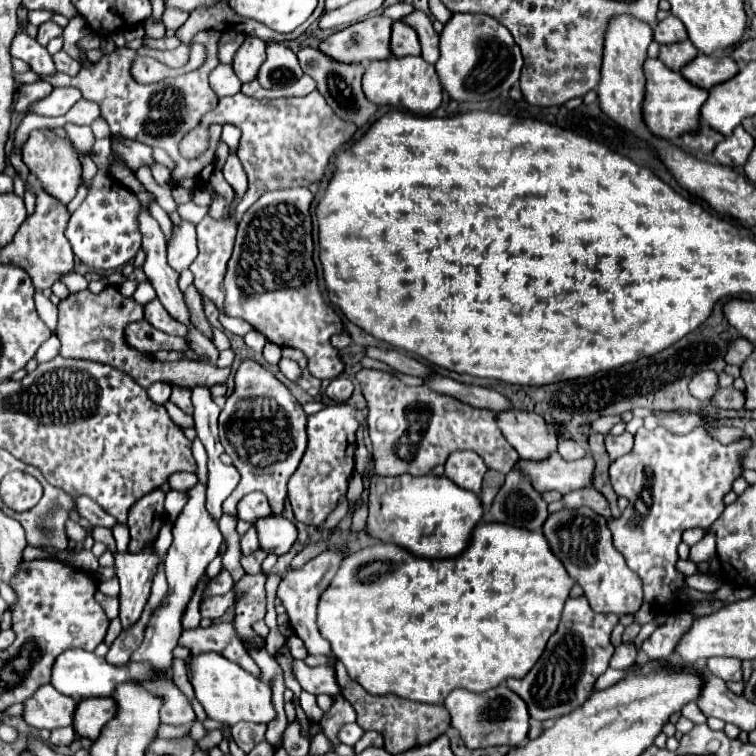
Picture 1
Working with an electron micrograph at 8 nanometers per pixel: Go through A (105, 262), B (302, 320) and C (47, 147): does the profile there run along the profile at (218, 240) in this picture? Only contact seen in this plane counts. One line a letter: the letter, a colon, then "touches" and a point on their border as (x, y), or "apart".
A: apart
B: touches (226, 268)
C: apart

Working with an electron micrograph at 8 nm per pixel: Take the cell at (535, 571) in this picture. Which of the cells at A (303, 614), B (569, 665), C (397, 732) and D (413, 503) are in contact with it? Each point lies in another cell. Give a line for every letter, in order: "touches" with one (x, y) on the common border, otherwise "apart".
A: touches (316, 611)
B: touches (545, 645)
C: touches (381, 694)
D: touches (430, 558)

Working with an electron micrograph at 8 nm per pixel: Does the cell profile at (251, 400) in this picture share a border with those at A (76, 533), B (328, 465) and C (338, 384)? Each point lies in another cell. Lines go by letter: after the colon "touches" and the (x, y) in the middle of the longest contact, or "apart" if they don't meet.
A: apart
B: touches (301, 457)
C: apart

